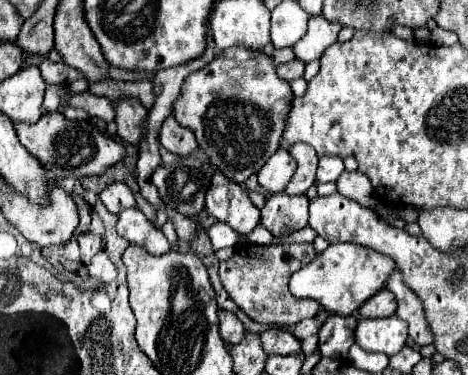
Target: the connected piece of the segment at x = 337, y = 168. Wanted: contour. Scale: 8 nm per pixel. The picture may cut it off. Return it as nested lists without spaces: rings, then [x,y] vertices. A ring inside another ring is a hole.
[[[322,156],[318,164],[318,182],[332,182],[338,180],[338,176],[344,172],[344,162],[338,156]]]

